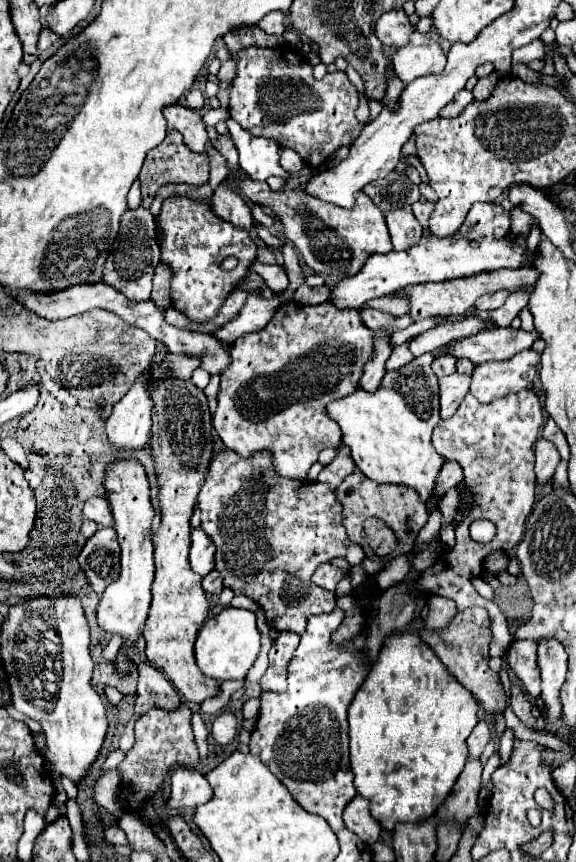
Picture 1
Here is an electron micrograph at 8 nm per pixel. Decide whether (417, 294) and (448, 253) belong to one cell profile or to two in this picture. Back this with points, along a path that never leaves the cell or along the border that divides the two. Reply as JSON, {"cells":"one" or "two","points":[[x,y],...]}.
{"cells":"two","points":[[391,295],[397,292],[398,289],[409,288],[410,285],[471,277],[478,273],[493,272],[493,270],[501,268],[521,268]]}

